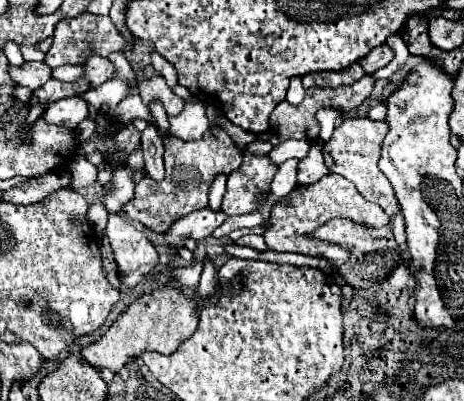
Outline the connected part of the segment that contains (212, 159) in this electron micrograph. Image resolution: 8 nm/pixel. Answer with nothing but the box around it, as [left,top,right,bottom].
[123,127,243,233]

